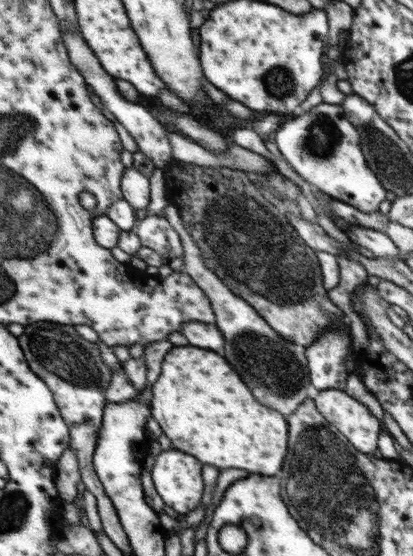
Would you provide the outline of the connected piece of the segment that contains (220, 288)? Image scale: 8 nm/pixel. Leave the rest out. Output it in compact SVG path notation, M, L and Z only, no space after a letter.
M168 202L165 207L167 221L180 235L184 249L182 272L189 274L193 281L210 300L215 314L216 326L224 336L224 358L234 366L240 378L250 386L250 392L258 402L278 410L282 416L290 416L308 398L310 375L303 346L294 344L277 334L248 302L235 296L215 273L206 268L200 247L185 229L178 207Z

